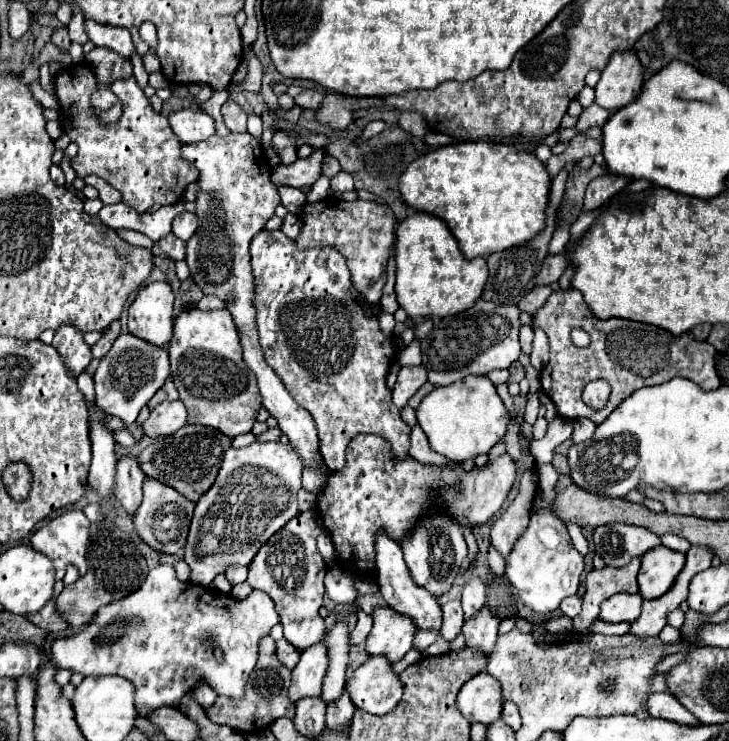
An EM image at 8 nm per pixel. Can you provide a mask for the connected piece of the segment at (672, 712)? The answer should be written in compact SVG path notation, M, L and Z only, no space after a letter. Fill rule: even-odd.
M653 693L653 697L649 697L647 701L649 705L649 713L651 717L659 717L659 719L667 719L679 725L701 725L697 721L697 717L683 707L671 693Z

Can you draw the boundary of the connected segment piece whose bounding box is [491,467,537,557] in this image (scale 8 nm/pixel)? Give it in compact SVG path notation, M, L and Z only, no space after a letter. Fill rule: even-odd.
M529 467L523 473L519 495L509 505L509 509L491 525L491 545L501 553L501 557L507 557L519 539L519 535L529 525L529 507L533 503L533 497L537 493L537 469Z

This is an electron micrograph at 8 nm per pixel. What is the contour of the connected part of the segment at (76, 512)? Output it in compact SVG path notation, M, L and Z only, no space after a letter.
M71 509L65 511L63 515L55 517L51 523L41 527L31 535L31 545L33 549L45 553L51 557L55 565L55 577L63 579L67 565L75 565L81 575L87 573L87 549L89 549L89 537L91 537L91 521L81 509Z

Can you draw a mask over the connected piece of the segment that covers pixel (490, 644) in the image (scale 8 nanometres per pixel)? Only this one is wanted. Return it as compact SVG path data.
M487 607L481 609L477 617L471 617L463 625L463 635L467 637L467 645L489 655L497 641L497 627L499 627L499 619Z

